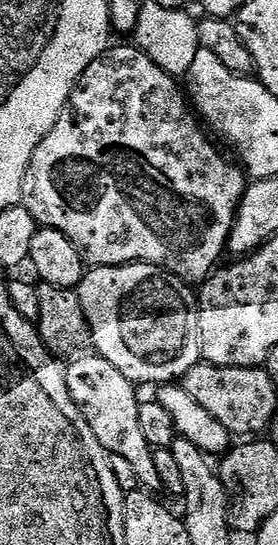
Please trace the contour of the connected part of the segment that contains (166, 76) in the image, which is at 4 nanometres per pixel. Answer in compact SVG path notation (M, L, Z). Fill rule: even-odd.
M135 45L115 47L105 51L99 59L94 60L84 70L84 76L69 97L68 105L61 113L54 129L41 141L33 153L26 172L26 183L30 188L30 195L32 191L37 205L44 210L44 215L48 218L47 226L68 236L80 248L83 258L92 267L121 267L123 263L154 263L157 267L167 268L172 274L179 275L189 284L203 284L204 280L217 270L218 264L221 262L221 260L219 261L220 254L223 253L228 238L233 238L240 204L244 201L244 192L250 186L249 176L239 162L231 163L204 136L204 131L200 128L199 123L201 120L197 118L190 106L189 96L187 99L183 89L176 84L179 83L177 76L171 75L169 71L164 71L145 51L141 51Z

